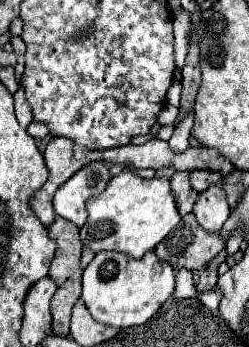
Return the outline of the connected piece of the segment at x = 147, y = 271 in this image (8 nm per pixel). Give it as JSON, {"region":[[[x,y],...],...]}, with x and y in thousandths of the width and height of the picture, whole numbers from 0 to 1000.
{"region":[[[394,726],[345,767],[329,795],[329,865],[361,911],[458,945],[530,945],[586,934],[618,899],[699,841],[699,778],[675,755],[635,749],[618,726],[578,732],[562,749],[530,749],[474,726]]]}

